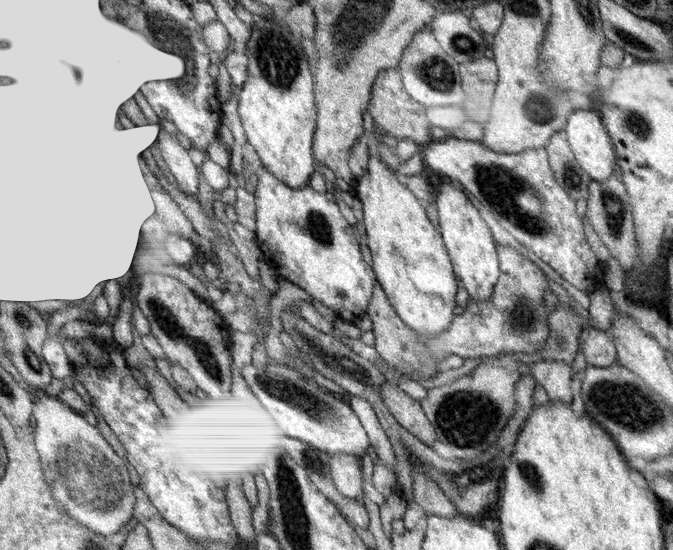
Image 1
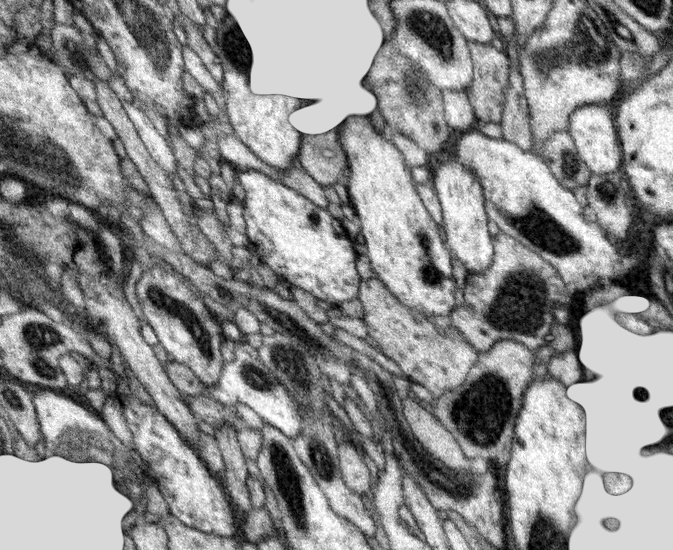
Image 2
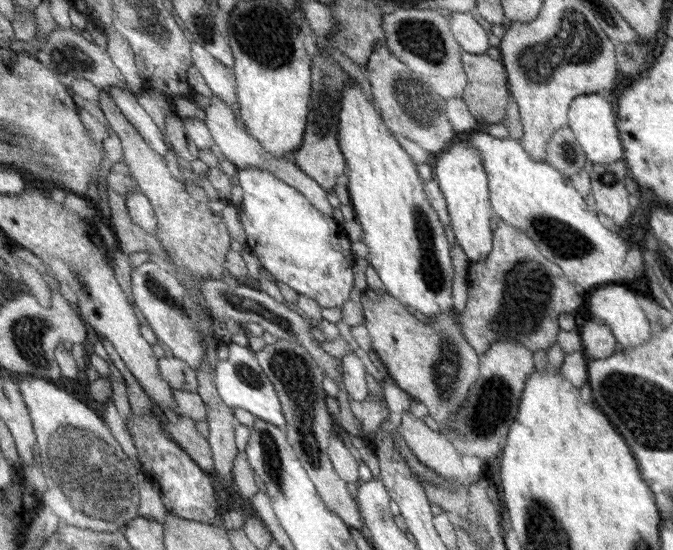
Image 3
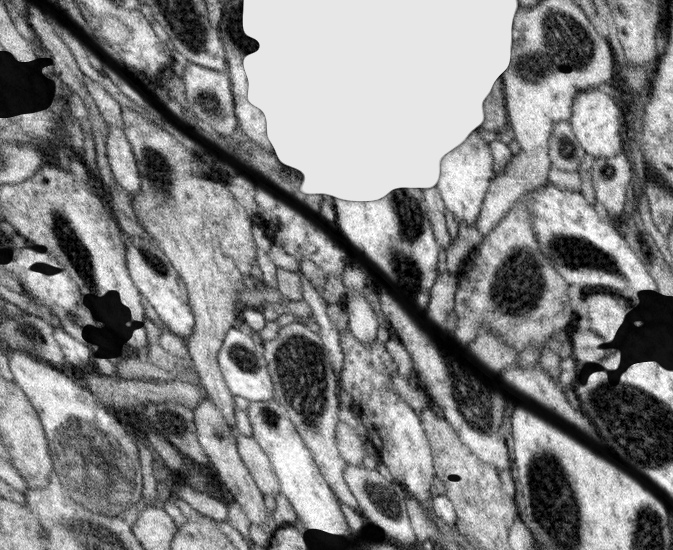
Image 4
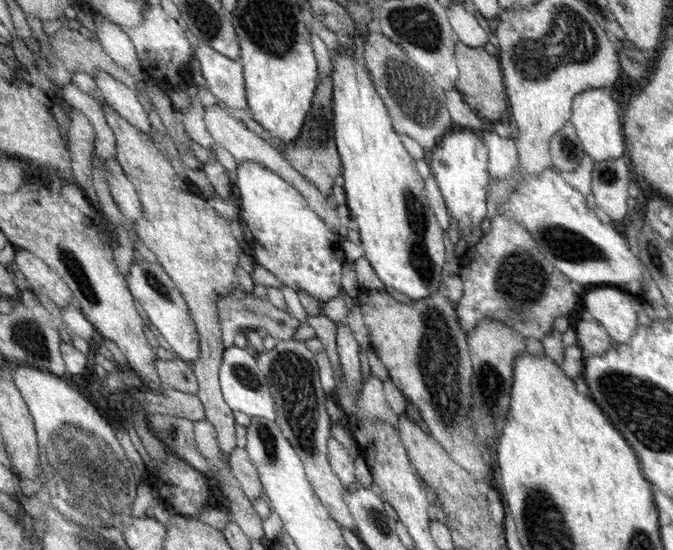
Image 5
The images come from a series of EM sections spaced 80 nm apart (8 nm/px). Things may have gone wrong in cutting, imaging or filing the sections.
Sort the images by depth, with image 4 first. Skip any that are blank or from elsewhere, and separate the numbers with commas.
4, 5, 3, 2, 1

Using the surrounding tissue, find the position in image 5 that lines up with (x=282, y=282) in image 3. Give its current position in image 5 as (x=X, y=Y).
(x=282, y=285)

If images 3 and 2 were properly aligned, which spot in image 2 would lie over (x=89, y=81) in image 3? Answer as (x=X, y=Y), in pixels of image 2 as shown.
(x=92, y=82)

